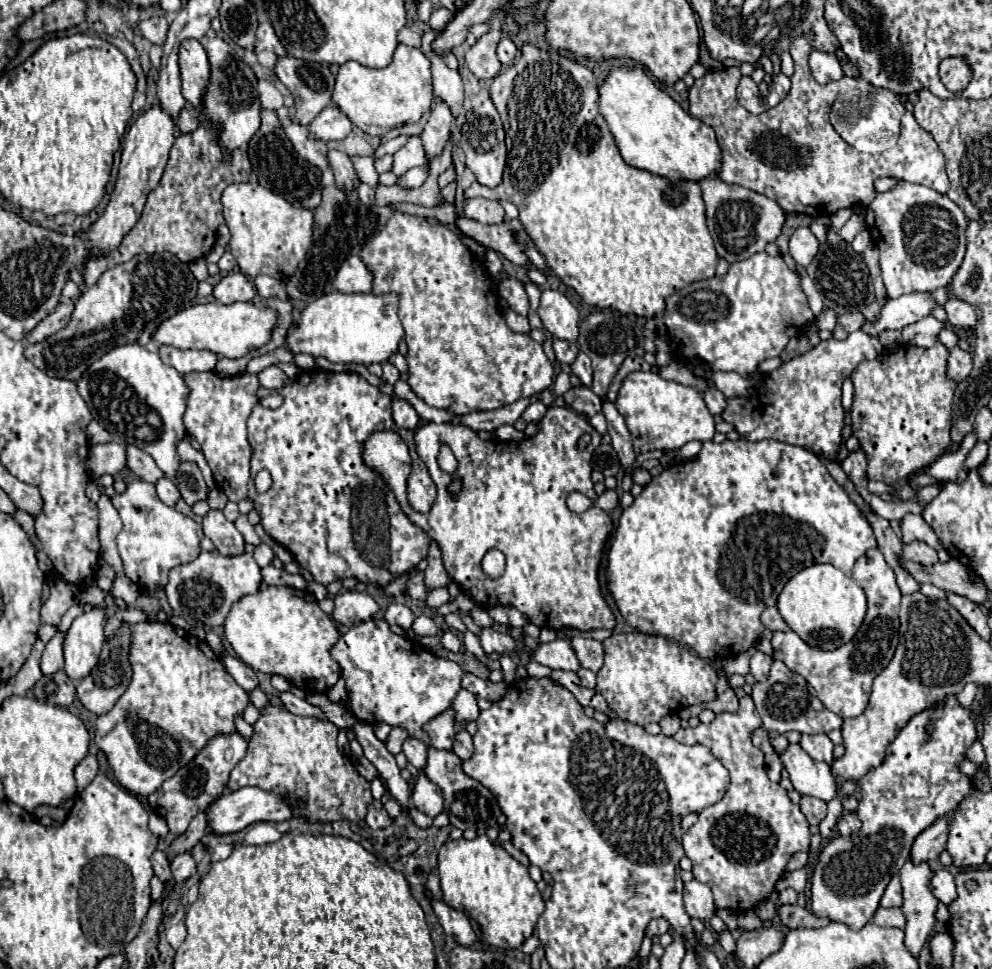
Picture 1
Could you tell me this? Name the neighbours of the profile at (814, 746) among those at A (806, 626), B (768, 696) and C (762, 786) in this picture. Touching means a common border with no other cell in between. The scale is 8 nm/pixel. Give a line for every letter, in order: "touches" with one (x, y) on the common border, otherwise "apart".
A: apart
B: touches (815, 733)
C: apart

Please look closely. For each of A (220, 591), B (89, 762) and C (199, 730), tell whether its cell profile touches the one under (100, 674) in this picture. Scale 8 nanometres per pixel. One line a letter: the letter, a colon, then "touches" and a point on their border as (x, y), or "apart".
A: apart
B: apart
C: touches (131, 673)

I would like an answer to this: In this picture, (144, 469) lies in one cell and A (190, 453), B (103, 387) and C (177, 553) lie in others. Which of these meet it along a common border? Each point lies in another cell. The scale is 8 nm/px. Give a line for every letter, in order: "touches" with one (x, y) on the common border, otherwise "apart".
A: apart
B: touches (149, 454)
C: touches (145, 480)

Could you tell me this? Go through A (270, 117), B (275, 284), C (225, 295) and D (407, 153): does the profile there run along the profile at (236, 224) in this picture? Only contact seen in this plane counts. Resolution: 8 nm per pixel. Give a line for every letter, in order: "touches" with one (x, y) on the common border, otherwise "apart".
A: touches (282, 196)
B: touches (270, 275)
C: touches (246, 275)
D: apart

